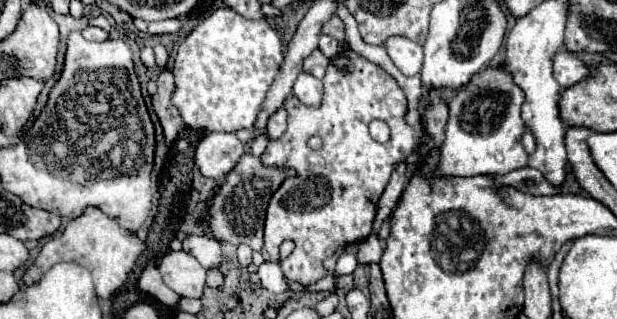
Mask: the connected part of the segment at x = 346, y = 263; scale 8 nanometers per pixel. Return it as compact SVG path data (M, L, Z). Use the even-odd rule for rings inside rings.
M349 244L347 250L345 250L345 254L337 260L337 268L335 268L337 276L341 276L341 274L353 274L353 270L357 268L355 254L357 254L357 244Z

